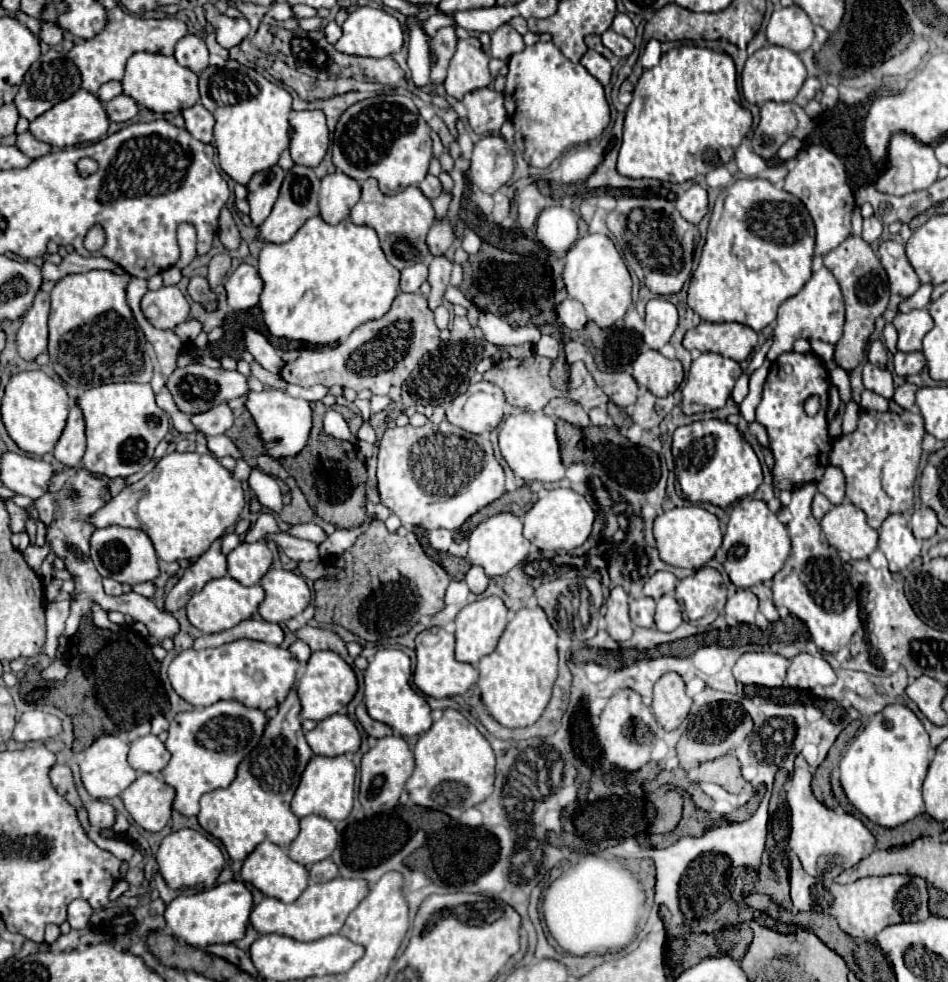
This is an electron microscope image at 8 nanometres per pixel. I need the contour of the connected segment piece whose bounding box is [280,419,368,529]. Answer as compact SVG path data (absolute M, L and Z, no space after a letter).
M316 419L304 451L292 459L282 457L280 463L284 463L286 471L296 479L298 487L308 499L308 505L320 519L338 529L358 527L366 517L366 465L356 457L356 447L352 443L344 443L334 437L328 437L328 441L320 443L320 433L322 421Z

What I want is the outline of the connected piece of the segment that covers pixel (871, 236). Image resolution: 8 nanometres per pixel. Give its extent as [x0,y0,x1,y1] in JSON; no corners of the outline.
[862,217,882,243]

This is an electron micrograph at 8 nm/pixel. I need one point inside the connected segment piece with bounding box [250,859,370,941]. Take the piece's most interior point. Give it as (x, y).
(321, 910)

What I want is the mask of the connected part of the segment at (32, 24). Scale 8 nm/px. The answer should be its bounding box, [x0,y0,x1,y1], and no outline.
[16,11,40,35]

